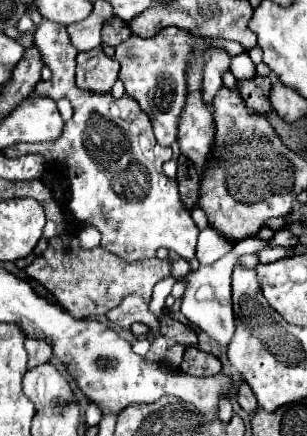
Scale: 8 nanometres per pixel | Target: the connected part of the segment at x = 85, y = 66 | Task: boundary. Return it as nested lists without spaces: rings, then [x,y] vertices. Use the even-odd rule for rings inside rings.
[[[102,46],[88,52],[80,52],[76,58],[76,84],[94,92],[110,92],[118,78],[118,62],[108,58]]]

